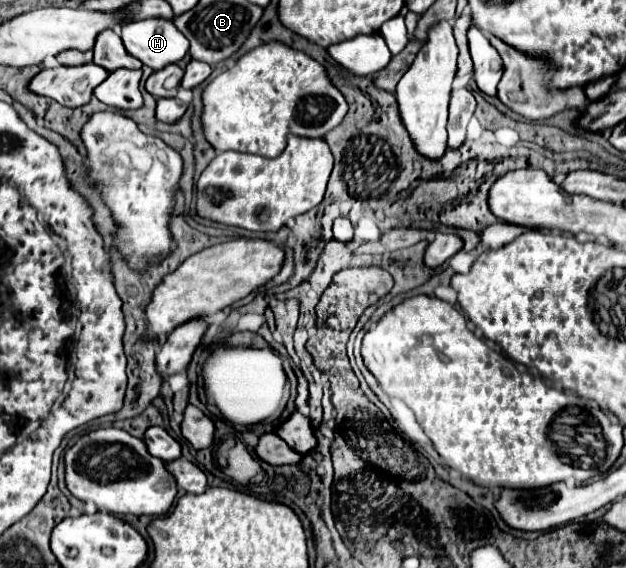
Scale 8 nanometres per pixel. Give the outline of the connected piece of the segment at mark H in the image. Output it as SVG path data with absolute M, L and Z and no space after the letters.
M140 19L122 27L122 41L130 55L154 71L178 63L188 53L188 39L166 19Z

